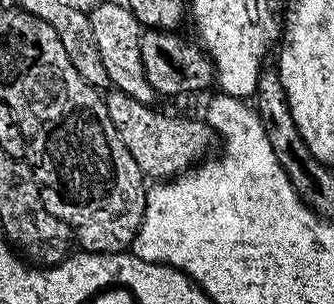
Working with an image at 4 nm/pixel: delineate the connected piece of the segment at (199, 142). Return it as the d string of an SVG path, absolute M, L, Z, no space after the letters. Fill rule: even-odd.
M112 89L105 101L125 148L129 148L129 156L137 160L148 179L174 180L200 165L212 153L211 145L214 142L216 145L215 129L207 125L206 121L199 119L198 122L195 118L174 118L171 114L162 114L161 111L154 110L154 105L133 100L117 89Z

